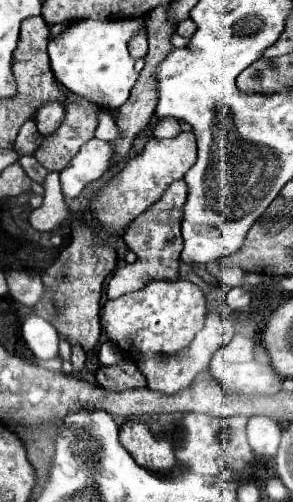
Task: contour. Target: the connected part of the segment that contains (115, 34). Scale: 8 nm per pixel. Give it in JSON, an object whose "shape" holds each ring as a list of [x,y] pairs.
{"shape":[[[140,18],[120,22],[78,22],[78,40],[64,40],[62,52],[62,84],[74,94],[94,102],[104,110],[118,110],[130,96],[138,72],[134,70],[134,58],[128,54],[128,40],[140,28]]]}

